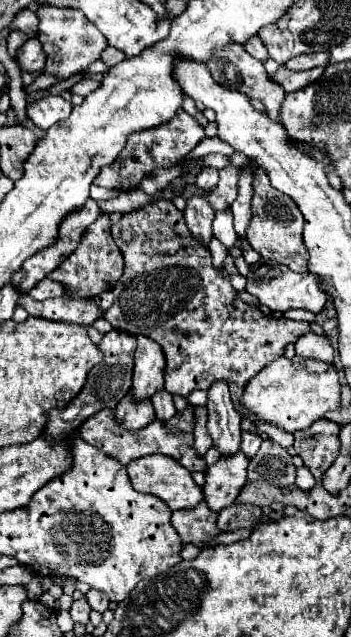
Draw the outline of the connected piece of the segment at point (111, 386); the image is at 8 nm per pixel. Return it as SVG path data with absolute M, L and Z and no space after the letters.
M111 330L107 334L103 334L103 340L99 344L101 352L105 354L103 356L103 362L97 364L83 390L69 402L67 408L63 410L51 410L49 414L49 422L47 422L47 428L45 428L45 436L47 438L63 438L71 432L75 432L89 416L97 414L99 410L105 410L105 408L111 408L115 410L115 406L123 400L123 396L129 392L131 388L131 374L133 374L133 352L137 348L137 340L135 336L129 336L129 334L123 334L123 332L117 332L117 330Z

